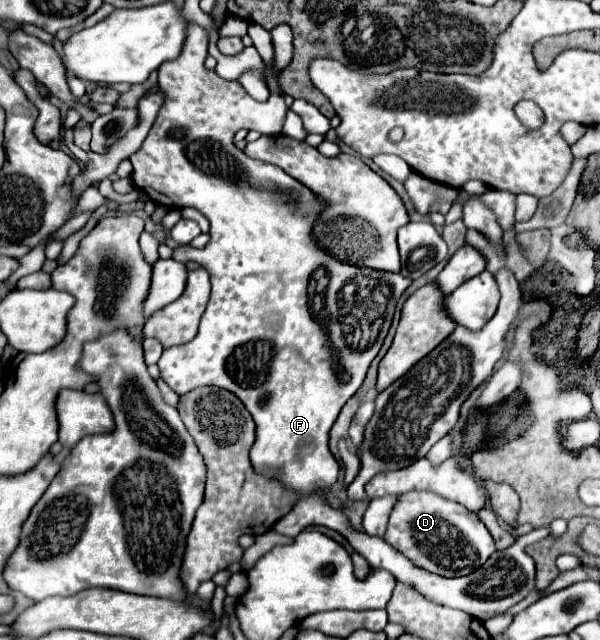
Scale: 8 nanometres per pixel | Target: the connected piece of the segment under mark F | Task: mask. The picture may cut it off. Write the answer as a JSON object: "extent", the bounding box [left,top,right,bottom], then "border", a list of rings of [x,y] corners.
{"extent":[130,21,548,621],"border":[[[188,21],[186,43],[180,57],[164,63],[158,69],[158,85],[166,93],[166,101],[142,147],[130,157],[134,165],[132,181],[148,195],[148,199],[164,207],[194,207],[210,221],[212,239],[204,249],[176,247],[172,255],[180,263],[200,263],[210,273],[212,295],[202,315],[198,335],[190,343],[164,349],[158,361],[162,379],[178,395],[184,395],[198,387],[222,387],[232,391],[246,405],[256,421],[256,443],[250,451],[254,469],[262,475],[284,481],[300,495],[300,501],[294,505],[294,509],[274,525],[278,533],[296,537],[310,525],[330,527],[342,533],[354,551],[366,557],[370,567],[388,569],[398,581],[418,589],[422,595],[440,605],[466,611],[480,621],[488,621],[490,617],[506,613],[534,589],[534,559],[528,557],[524,549],[526,545],[546,537],[548,527],[534,529],[518,537],[508,549],[492,553],[492,557],[474,573],[458,579],[446,579],[414,567],[382,537],[370,537],[366,533],[354,531],[342,511],[328,507],[322,489],[330,487],[338,479],[340,471],[338,461],[328,449],[328,431],[336,421],[342,405],[362,385],[370,363],[378,355],[384,337],[388,335],[396,303],[412,281],[400,273],[344,265],[342,261],[336,261],[332,253],[316,249],[316,241],[312,241],[312,225],[324,211],[324,205],[316,193],[312,193],[306,185],[296,183],[280,167],[246,157],[246,153],[238,151],[234,145],[234,133],[248,126],[253,126],[253,130],[262,135],[279,135],[282,131],[288,107],[278,85],[278,73],[272,69],[274,49],[270,33],[256,23],[248,25],[252,43],[264,61],[270,89],[270,97],[260,103],[252,99],[238,83],[224,81],[214,71],[208,71],[204,67],[204,59],[208,57],[209,36],[199,26]]]}

